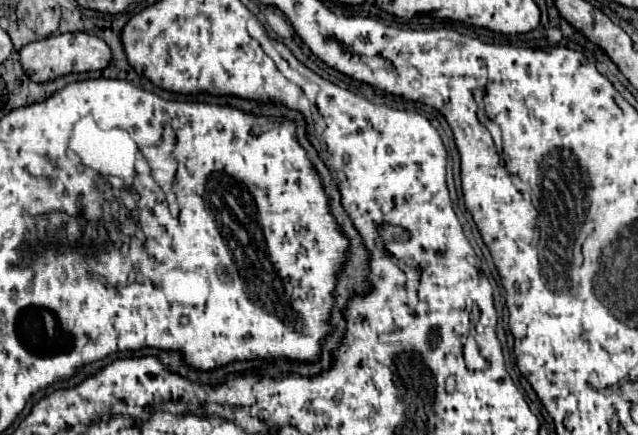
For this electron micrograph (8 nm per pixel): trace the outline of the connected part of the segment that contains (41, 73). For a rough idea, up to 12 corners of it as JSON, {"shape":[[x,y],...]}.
{"shape":[[87,32],[29,42],[19,62],[33,82],[103,70],[109,46]]}

